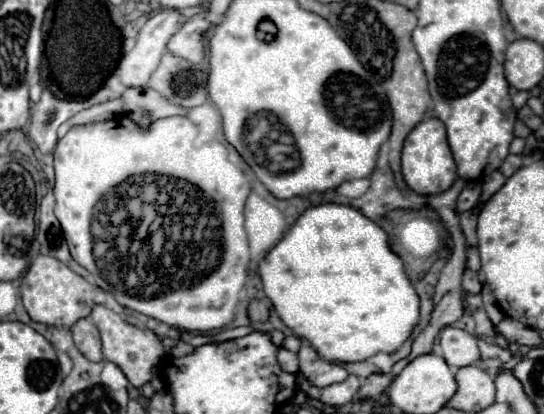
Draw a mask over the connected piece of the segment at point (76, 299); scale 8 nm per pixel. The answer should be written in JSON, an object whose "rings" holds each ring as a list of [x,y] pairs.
{"rings":[[[38,255],[30,263],[28,271],[22,277],[20,293],[30,319],[44,325],[54,325],[54,327],[72,327],[78,319],[88,317],[94,305],[104,305],[106,301],[106,293],[102,289],[94,289],[78,273],[74,273],[64,263],[48,255]]]}

